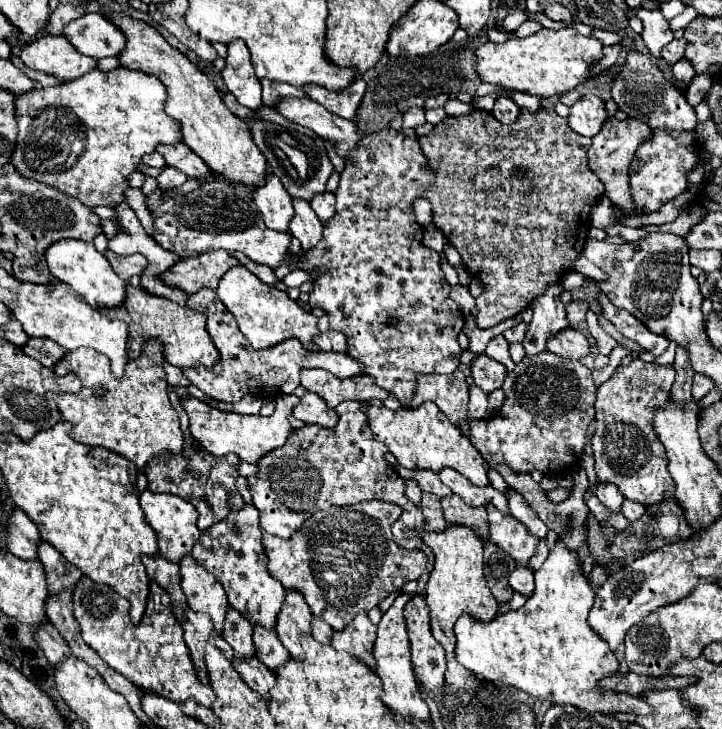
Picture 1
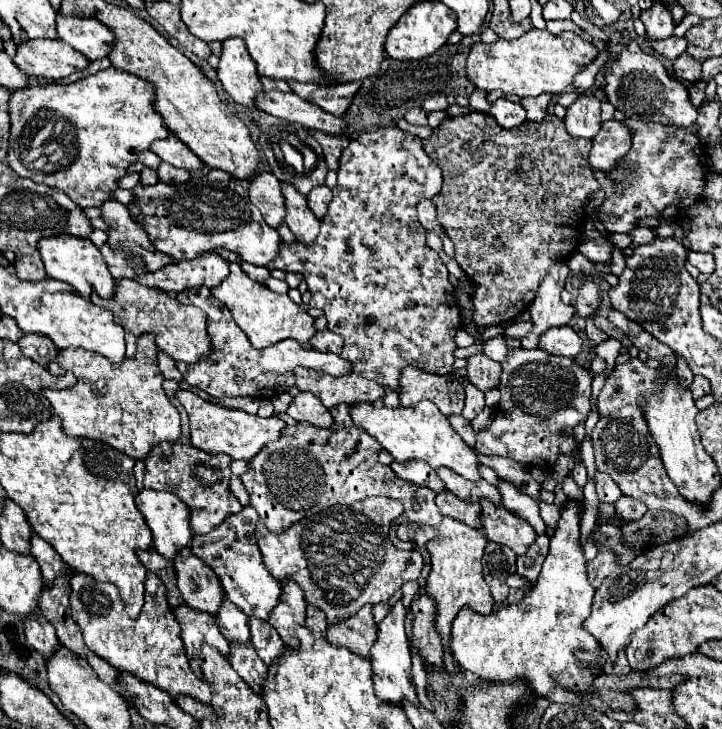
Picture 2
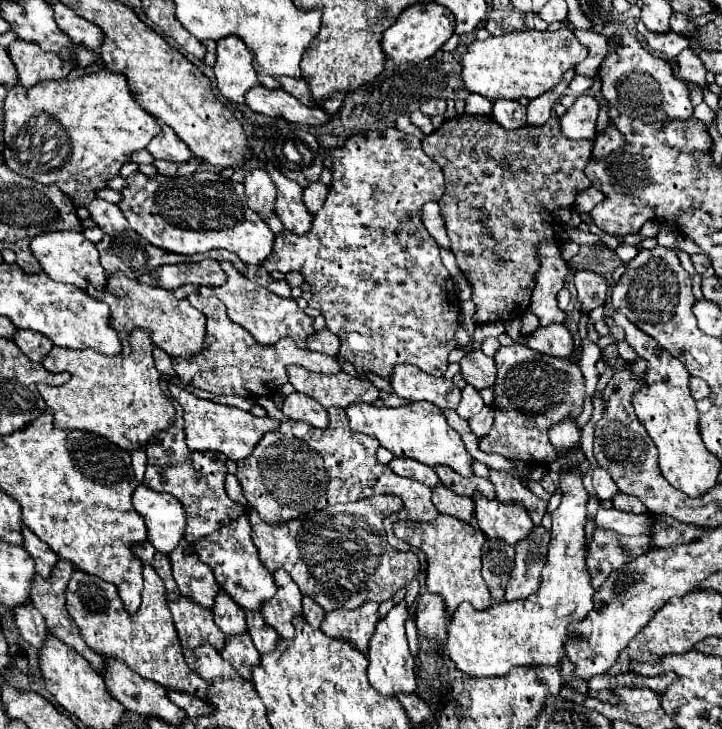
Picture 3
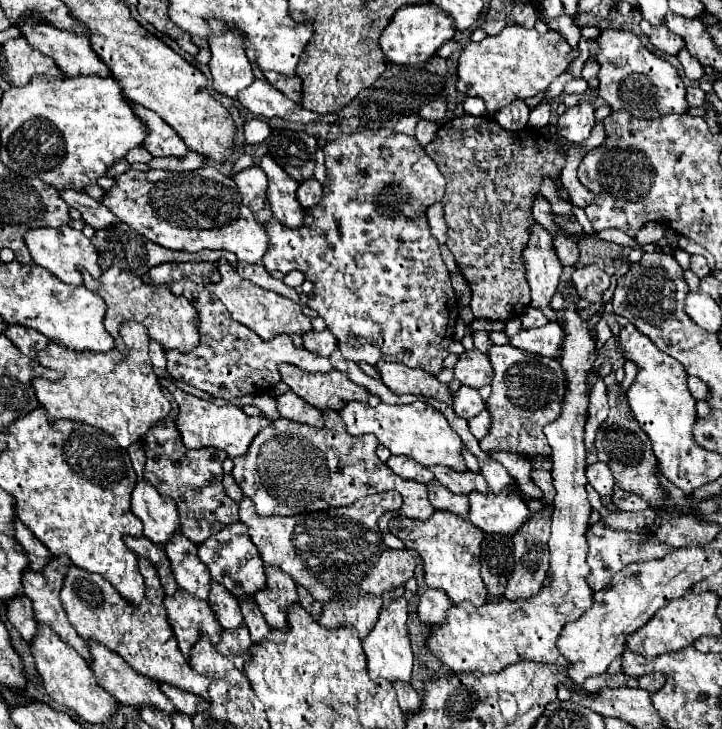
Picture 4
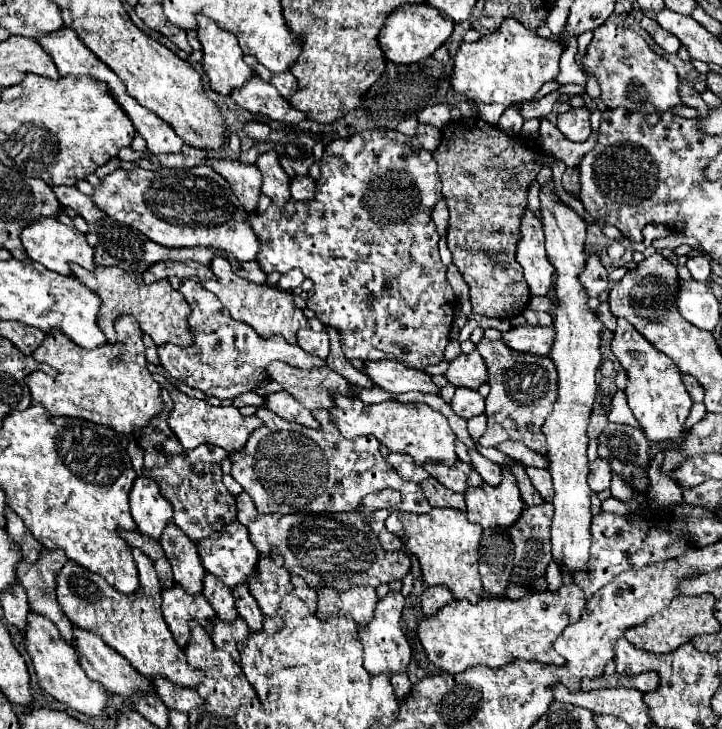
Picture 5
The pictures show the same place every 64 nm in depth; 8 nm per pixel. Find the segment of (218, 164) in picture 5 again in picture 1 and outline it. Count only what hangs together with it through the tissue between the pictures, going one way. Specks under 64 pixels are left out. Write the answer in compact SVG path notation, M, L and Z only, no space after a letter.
M268 174L266 184L254 192L254 202L270 230L288 232L290 218L294 218L292 198L286 194L282 182L274 174Z

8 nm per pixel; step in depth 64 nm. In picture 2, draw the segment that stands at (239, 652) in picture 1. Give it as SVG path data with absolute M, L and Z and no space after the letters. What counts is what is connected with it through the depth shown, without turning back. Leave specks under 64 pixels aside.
M226 600L216 614L216 626L220 628L222 636L228 642L236 644L248 644L250 642L250 626L248 626L248 616L242 614L230 600Z

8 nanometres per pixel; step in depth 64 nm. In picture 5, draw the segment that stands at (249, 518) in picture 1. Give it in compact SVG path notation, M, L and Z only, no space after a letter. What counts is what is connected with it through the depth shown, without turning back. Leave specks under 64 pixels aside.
M240 522L226 524L218 534L212 534L210 538L200 540L198 544L198 556L202 558L202 566L206 566L206 572L214 574L218 580L222 580L228 588L236 588L240 584L248 584L250 578L254 578L254 566L258 566L258 550L254 550L254 544L248 538L248 530Z

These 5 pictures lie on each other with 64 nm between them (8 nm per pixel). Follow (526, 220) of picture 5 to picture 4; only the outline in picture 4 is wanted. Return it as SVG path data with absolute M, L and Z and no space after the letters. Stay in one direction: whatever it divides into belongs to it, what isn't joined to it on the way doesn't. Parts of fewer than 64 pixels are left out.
M536 224L530 234L530 242L524 248L524 264L526 264L526 278L532 288L532 302L530 306L544 312L548 322L558 322L558 312L550 308L550 300L558 290L560 274L564 272L562 262L552 248L552 236Z

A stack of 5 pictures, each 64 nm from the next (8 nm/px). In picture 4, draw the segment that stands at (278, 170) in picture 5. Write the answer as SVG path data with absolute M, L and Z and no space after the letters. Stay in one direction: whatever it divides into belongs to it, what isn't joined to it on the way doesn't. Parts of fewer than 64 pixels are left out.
M270 156L262 158L260 168L268 176L268 202L272 206L274 216L288 228L302 228L304 208L296 200L298 184L290 180L290 176L284 174L284 170Z

